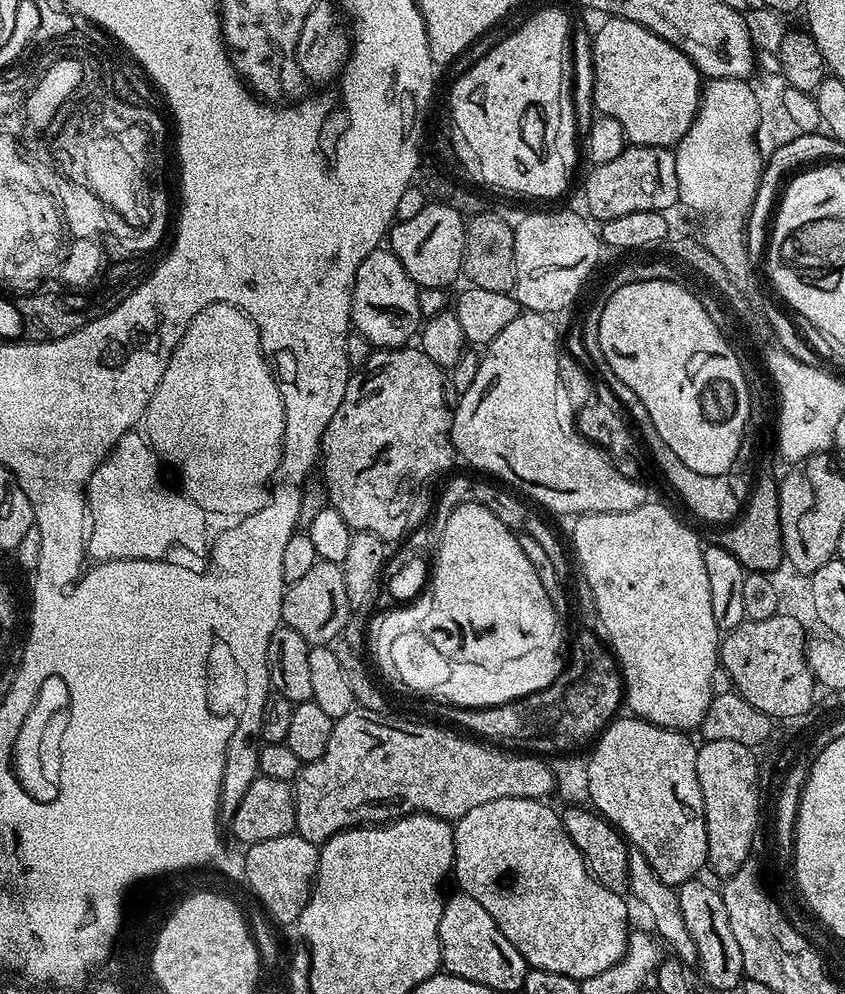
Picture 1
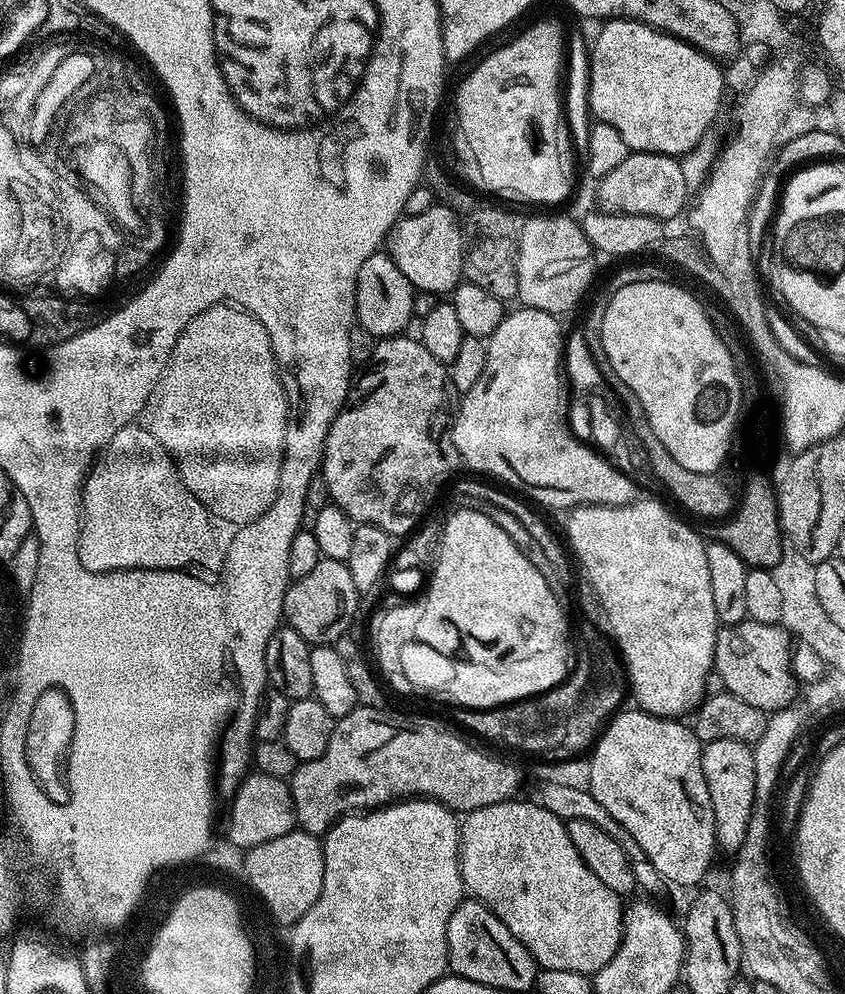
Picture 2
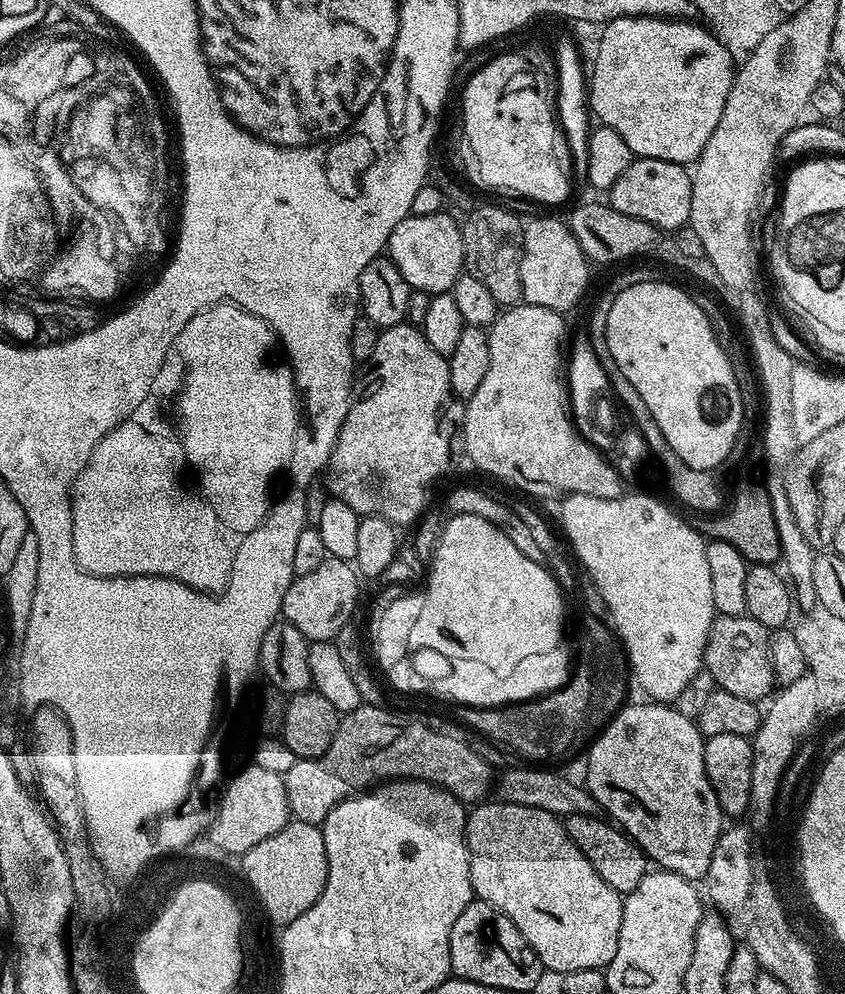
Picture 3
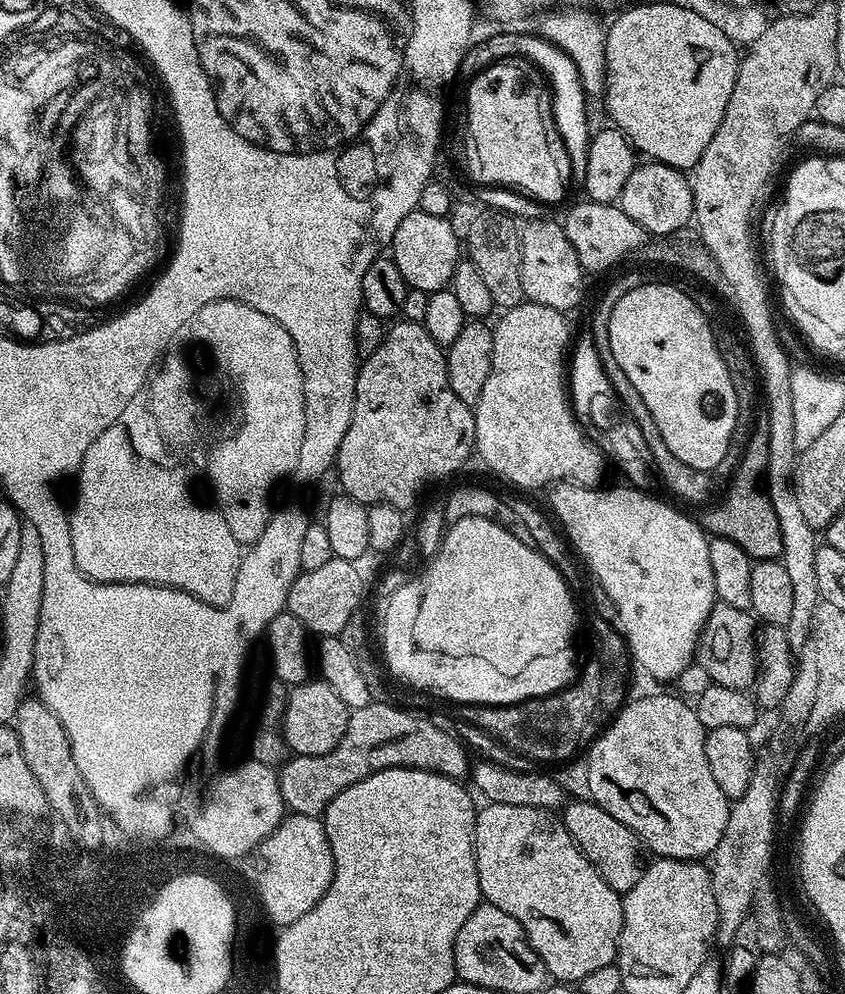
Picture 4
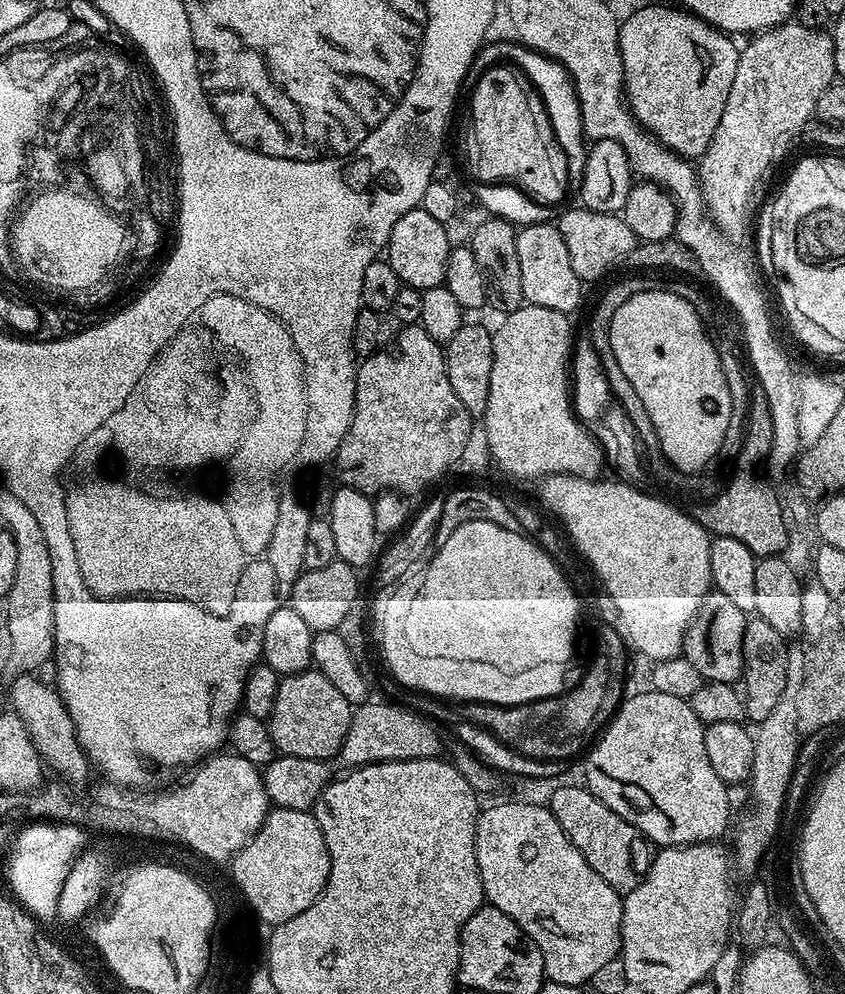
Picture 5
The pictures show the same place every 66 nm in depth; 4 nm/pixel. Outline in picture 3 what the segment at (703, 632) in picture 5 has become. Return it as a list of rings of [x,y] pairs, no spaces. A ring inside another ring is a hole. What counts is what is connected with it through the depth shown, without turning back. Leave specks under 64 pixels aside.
[[[747,614],[717,615],[712,622],[712,628],[708,631],[704,667],[710,670],[710,674],[714,674],[714,682],[719,691],[757,702],[763,701],[763,696],[771,697],[776,684],[776,675],[770,658],[770,629]]]

